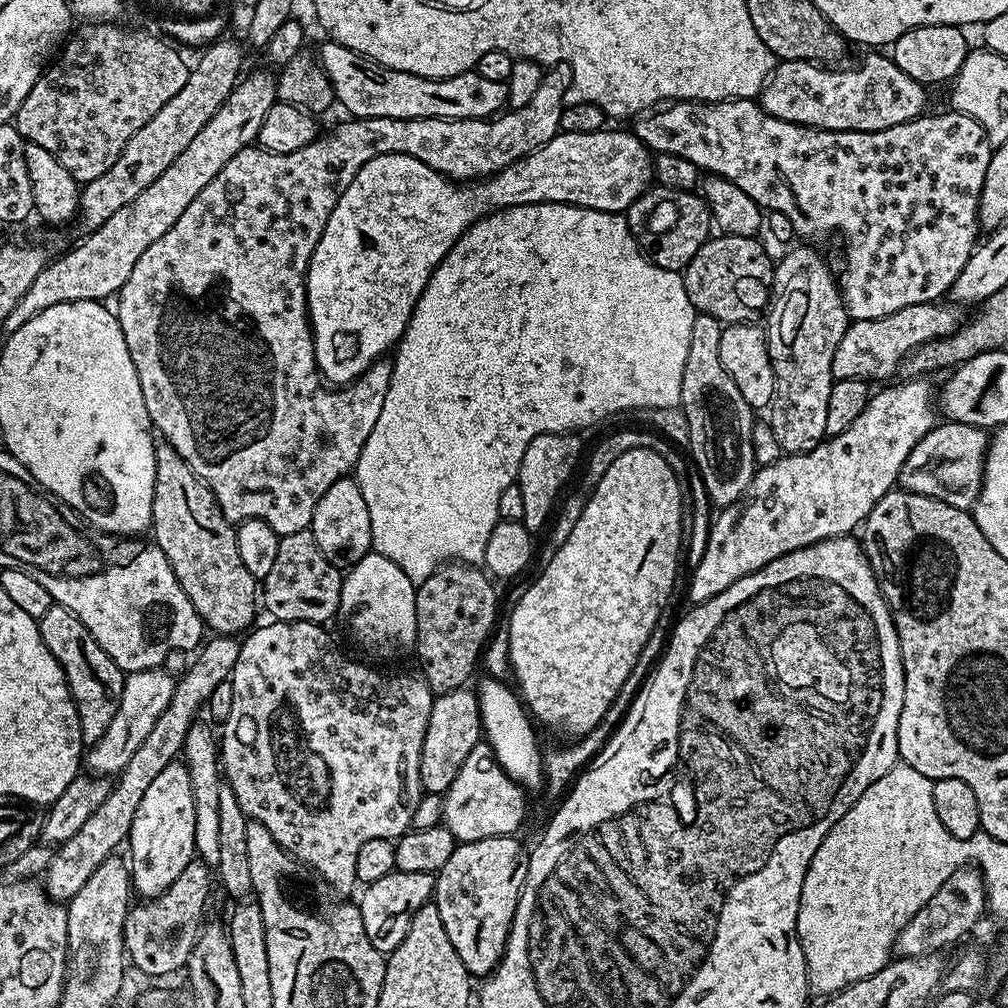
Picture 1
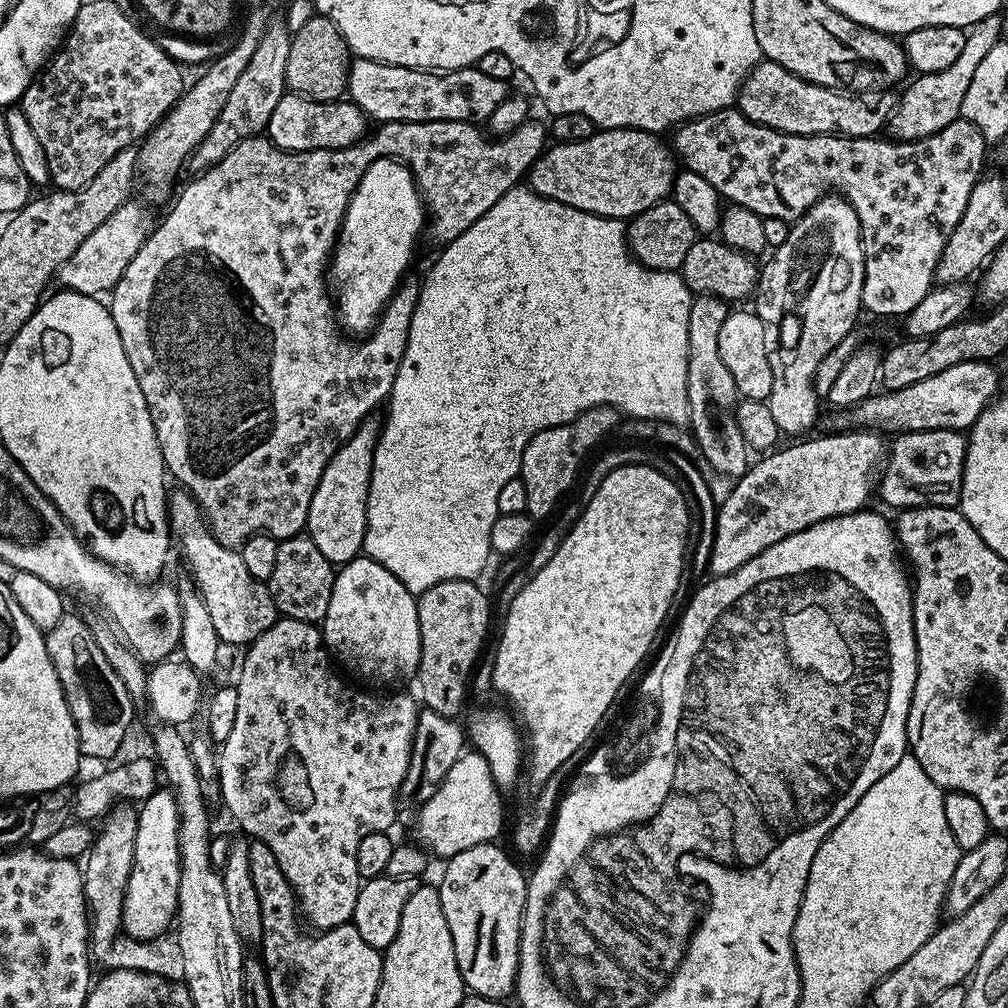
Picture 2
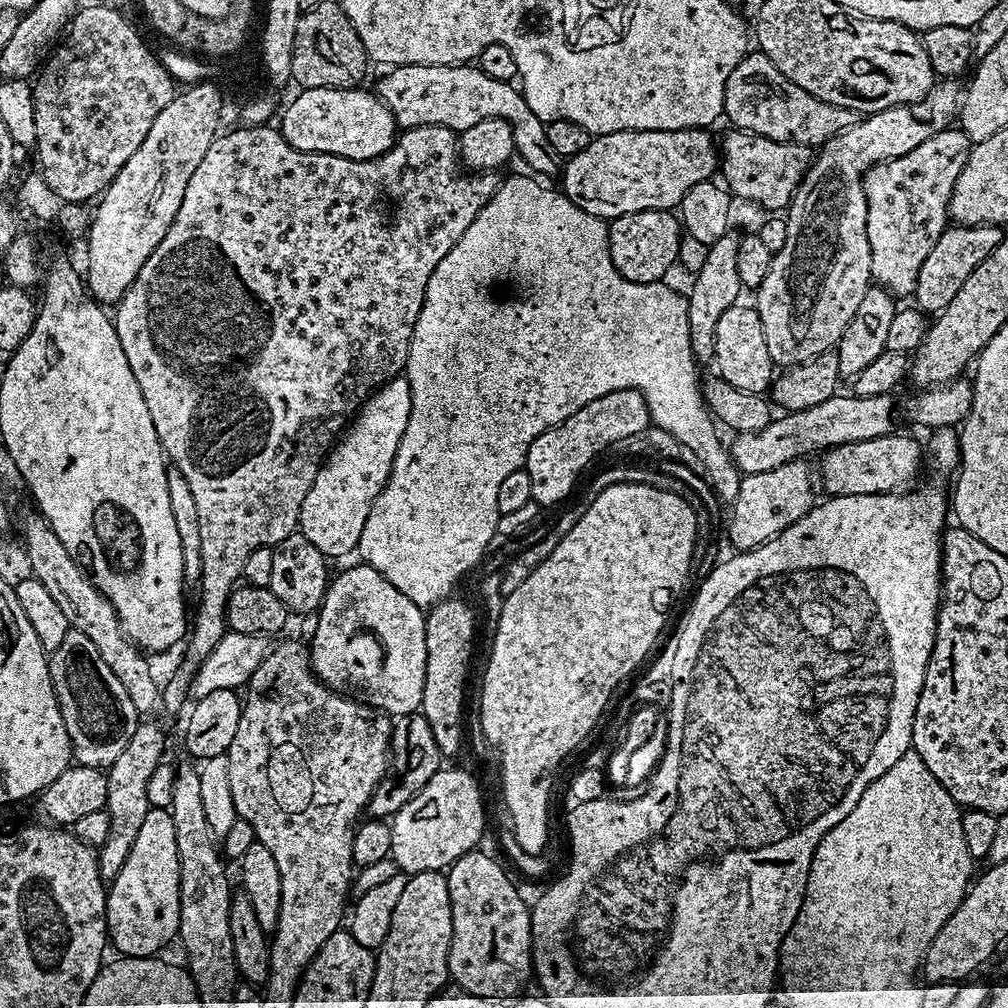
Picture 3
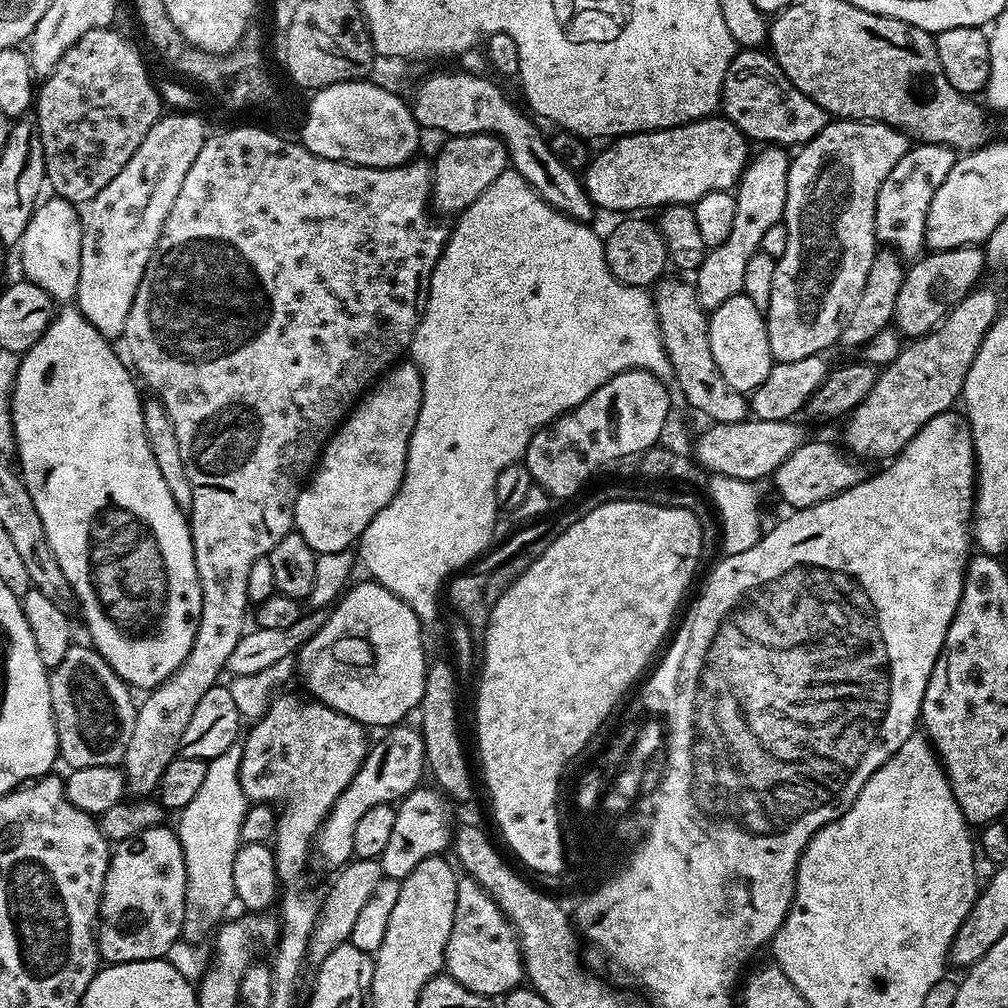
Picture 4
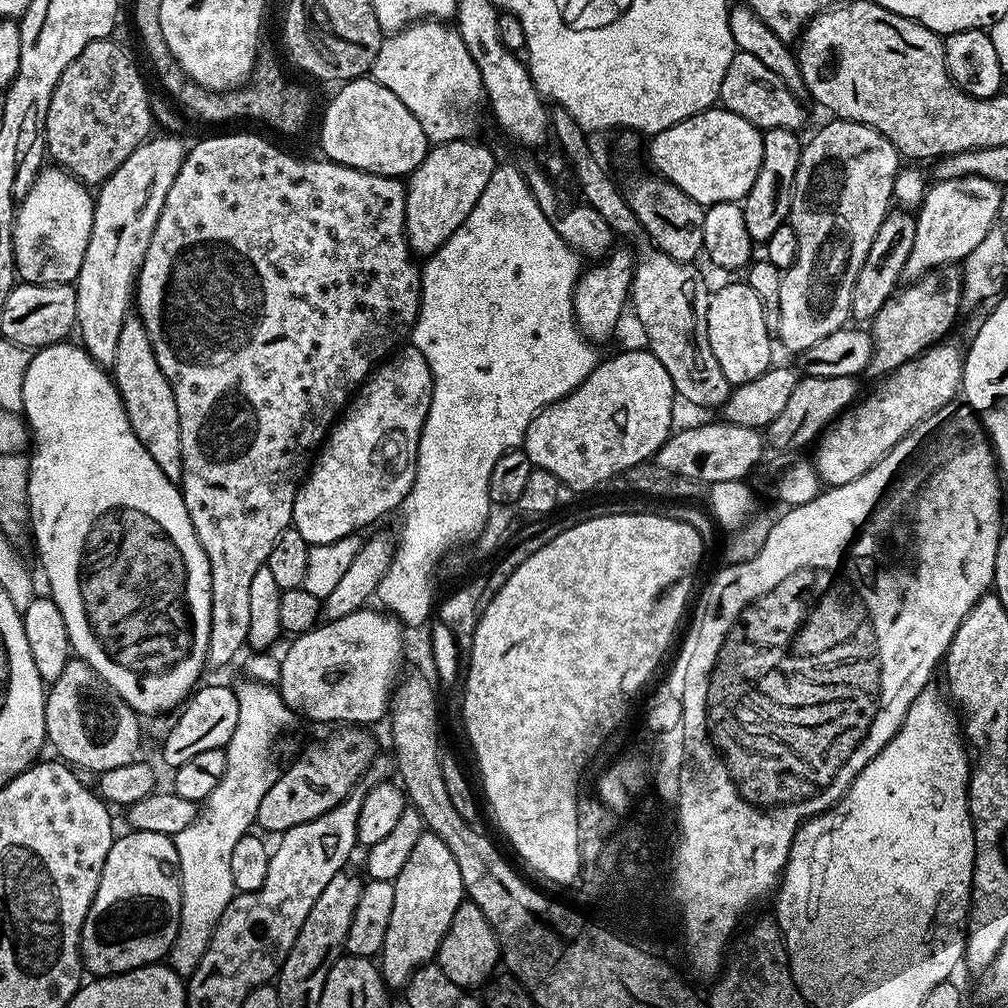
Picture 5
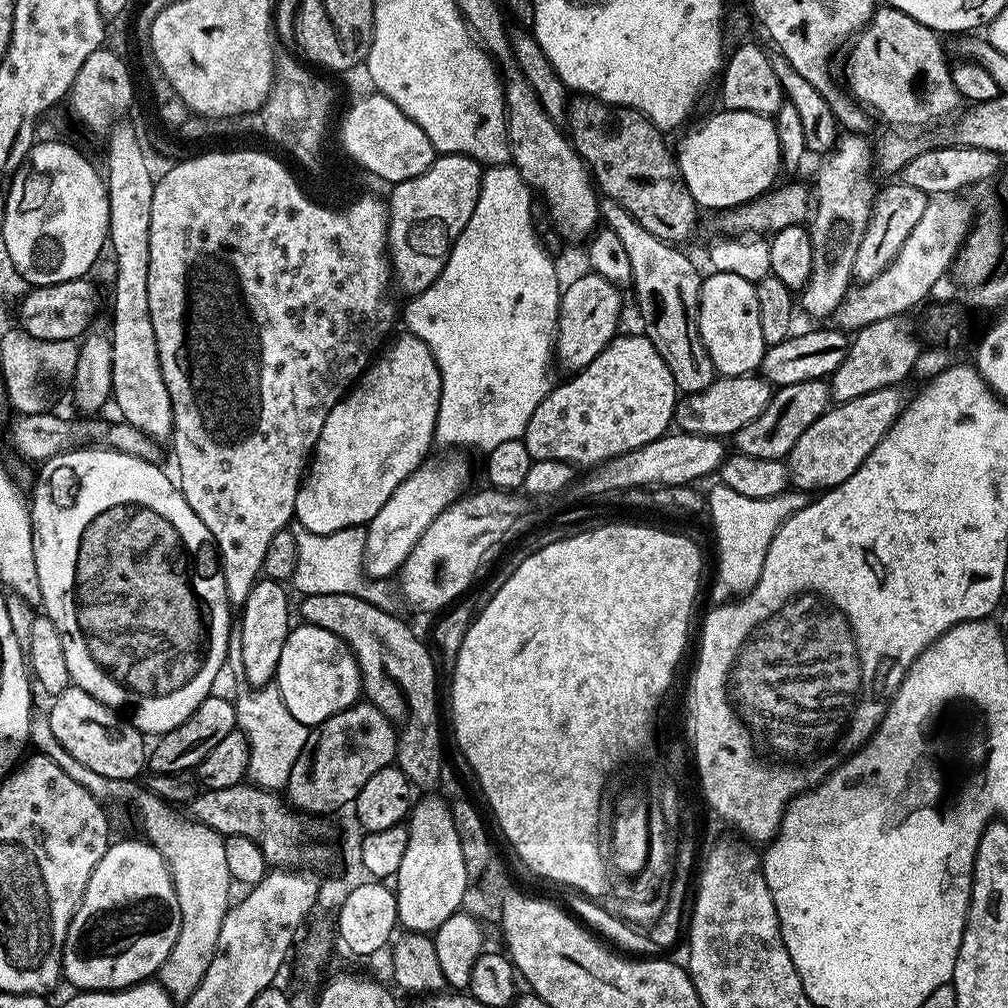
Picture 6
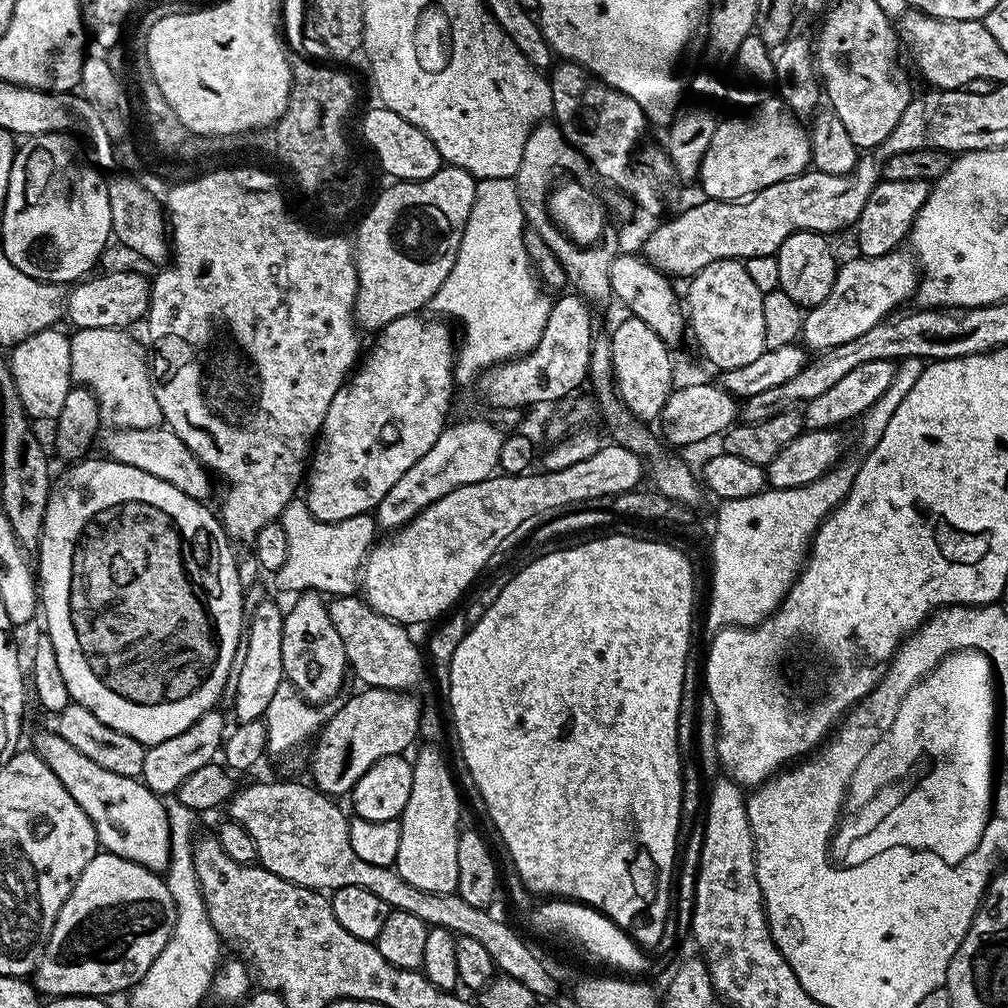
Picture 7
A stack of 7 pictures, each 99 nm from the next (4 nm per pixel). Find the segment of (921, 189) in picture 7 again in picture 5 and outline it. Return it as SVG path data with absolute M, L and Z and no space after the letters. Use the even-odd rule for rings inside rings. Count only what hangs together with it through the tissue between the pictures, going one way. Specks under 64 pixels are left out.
M908 210L889 211L882 226L878 226L878 234L874 234L874 242L870 242L870 254L866 254L862 270L858 270L858 278L854 282L854 294L850 294L853 321L872 321L874 314L878 314L878 310L882 310L882 306L886 306L886 302L897 291L904 275L906 258L910 258L910 250L914 250L915 233L916 218Z

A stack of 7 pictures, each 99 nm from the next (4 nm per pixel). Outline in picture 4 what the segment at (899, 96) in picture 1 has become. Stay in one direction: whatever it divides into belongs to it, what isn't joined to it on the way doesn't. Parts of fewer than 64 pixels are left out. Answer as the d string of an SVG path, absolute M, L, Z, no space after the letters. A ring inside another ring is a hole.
M740 50L730 62L724 79L724 91L722 93L722 112L726 119L749 141L761 140L761 145L779 144L781 146L799 146L812 140L828 123L830 117L824 109L820 108L798 86L786 78L786 74L776 65L776 61L764 50Z

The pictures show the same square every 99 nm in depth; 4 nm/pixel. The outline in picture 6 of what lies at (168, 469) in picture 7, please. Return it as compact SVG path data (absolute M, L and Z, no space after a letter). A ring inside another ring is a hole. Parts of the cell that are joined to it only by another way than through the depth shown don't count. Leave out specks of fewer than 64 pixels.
M51 410L38 413L20 414L12 424L12 440L16 443L16 448L28 460L43 462L49 460L51 456L56 456L59 452L67 452L77 446L92 445L113 448L119 452L125 452L131 456L141 456L143 460L155 461L157 445L143 436L134 426L117 422L111 424L108 420L96 420L100 418L76 418L80 420L63 420L60 416L55 416Z

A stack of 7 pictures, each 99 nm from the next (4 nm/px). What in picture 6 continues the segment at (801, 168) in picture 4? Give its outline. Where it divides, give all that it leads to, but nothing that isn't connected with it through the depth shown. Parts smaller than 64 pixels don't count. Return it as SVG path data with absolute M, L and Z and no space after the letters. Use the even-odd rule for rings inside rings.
M844 134L836 141L832 151L823 157L824 160L816 168L816 177L810 180L810 200L814 207L810 212L810 223L807 225L810 242L814 246L814 270L808 279L808 285L798 296L798 304L812 316L831 317L836 307L847 294L854 277L854 258L858 255L858 245L862 242L862 234L866 234L866 226L870 218L872 200L878 191L877 185L868 181L868 175L874 172L874 148L869 137L864 134Z

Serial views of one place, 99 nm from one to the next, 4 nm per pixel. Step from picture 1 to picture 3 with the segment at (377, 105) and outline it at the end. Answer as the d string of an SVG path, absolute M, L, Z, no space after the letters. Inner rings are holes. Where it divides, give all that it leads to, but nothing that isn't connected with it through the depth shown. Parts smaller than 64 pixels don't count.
M402 64L385 72L388 73L374 85L374 91L380 97L381 102L391 110L392 116L401 129L418 126L446 126L451 132L459 134L470 130L474 122L482 122L482 118L502 118L510 122L514 130L515 155L521 156L533 168L529 168L533 173L541 177L561 175L562 158L546 139L545 121L540 120L538 114L530 110L530 106L526 106L523 91L515 83L498 82L498 78L490 78L487 74L482 74L479 66L468 64Z

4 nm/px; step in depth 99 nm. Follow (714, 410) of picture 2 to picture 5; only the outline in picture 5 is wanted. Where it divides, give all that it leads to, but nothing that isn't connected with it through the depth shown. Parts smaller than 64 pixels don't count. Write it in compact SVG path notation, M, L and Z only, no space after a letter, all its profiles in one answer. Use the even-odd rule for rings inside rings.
M765 128L762 132L762 166L754 186L744 195L742 207L746 230L753 242L767 242L770 234L778 230L791 217L794 178L798 174L802 140L791 128Z

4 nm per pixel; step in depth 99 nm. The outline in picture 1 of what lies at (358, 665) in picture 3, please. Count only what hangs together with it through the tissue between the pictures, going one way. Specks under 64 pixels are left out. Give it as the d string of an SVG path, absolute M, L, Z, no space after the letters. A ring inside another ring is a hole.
M368 553L345 573L338 618L347 626L361 655L392 658L402 650L411 649L417 636L416 585L410 582L396 562L385 555Z

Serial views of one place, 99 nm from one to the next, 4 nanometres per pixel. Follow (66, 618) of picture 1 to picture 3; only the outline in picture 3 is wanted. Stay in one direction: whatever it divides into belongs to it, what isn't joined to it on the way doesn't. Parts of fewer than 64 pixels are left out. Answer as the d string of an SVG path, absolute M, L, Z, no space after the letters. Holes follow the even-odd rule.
M68 631L58 650L48 656L48 669L62 722L66 722L66 734L70 734L73 761L77 765L108 769L114 758L126 750L126 742L130 742L138 723L138 713L134 702L130 702L130 694L126 694L122 682L114 678L94 642L81 632Z

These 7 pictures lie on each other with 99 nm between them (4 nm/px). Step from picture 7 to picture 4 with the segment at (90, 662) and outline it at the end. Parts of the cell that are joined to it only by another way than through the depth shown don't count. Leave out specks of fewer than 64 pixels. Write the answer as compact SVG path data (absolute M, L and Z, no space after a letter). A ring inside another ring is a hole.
M69 306L62 309L61 307L55 313L47 330L38 338L34 346L30 346L28 352L20 357L17 378L13 382L12 390L13 433L16 436L14 456L16 460L20 459L18 475L24 481L30 498L34 498L34 506L38 510L38 518L42 518L42 526L46 526L46 542L50 542L50 550L54 550L54 558L58 558L58 566L62 568L66 582L70 582L75 607L77 609L80 607L80 616L88 627L87 639L91 647L95 648L125 684L133 689L151 690L166 678L170 678L174 670L182 666L186 654L190 654L190 646L194 644L194 634L198 634L198 622L202 614L202 590L194 562L189 517L174 502L174 494L170 494L170 489L166 487L166 482L158 471L158 462L154 462L154 454L150 454L144 429L141 389L129 365L122 359L121 353L119 351L116 353L112 348L115 347L105 336L98 334L94 326L90 326L90 322L79 308Z

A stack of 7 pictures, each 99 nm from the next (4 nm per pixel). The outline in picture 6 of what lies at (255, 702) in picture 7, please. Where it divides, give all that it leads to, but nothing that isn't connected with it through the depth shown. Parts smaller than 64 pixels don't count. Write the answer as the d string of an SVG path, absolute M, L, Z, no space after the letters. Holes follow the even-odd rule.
M261 578L246 594L246 602L238 612L238 627L242 632L242 661L245 681L249 680L252 688L262 688L275 681L282 646L290 631L288 624L288 592L279 580Z

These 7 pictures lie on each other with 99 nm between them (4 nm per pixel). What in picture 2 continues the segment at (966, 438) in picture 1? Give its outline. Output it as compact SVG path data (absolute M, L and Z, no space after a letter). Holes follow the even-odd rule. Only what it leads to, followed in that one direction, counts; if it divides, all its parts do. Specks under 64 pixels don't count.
M918 430L899 433L893 440L896 441L893 444L891 441L882 464L878 496L880 492L881 498L895 510L957 507L968 449L965 433L954 430Z

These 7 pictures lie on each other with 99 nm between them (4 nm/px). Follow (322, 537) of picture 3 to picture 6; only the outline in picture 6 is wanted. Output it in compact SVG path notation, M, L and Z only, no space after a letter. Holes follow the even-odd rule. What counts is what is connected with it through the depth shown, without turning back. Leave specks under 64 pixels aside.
M411 334L403 335L400 337L397 335L373 359L372 363L365 368L364 375L352 385L350 391L337 402L334 410L330 410L330 415L326 417L326 426L322 426L322 434L318 434L316 449L312 452L312 459L304 473L304 479L301 480L300 489L296 495L296 515L294 520L299 527L305 528L308 532L313 532L314 534L334 534L334 530L346 530L347 528L367 526L374 518L374 514L378 514L378 510L382 510L382 506L386 503L386 498L390 498L390 494L394 494L394 490L398 490L398 486L413 470L425 463L427 456L424 455L427 454L428 447L433 447L436 438L438 402L440 401L440 371L434 362L434 354L430 354L426 342L422 342L419 338Z

